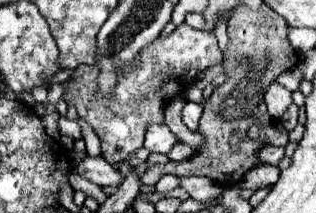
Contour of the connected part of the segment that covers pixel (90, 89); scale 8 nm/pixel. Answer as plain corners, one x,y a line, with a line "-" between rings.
181,23
173,33
161,35
151,41
131,67
123,67
123,75
119,75
119,83
111,93
111,99
99,99
99,65
83,65
73,71
73,75
63,83
65,93
63,99
67,105
73,105
81,119
95,131
101,139
103,159
111,165
121,163
127,155
135,153
143,147
145,131
153,123
163,123
163,113
167,103
191,87
199,73
207,67
219,65
223,61
223,53
217,45
217,37
207,31
199,31

